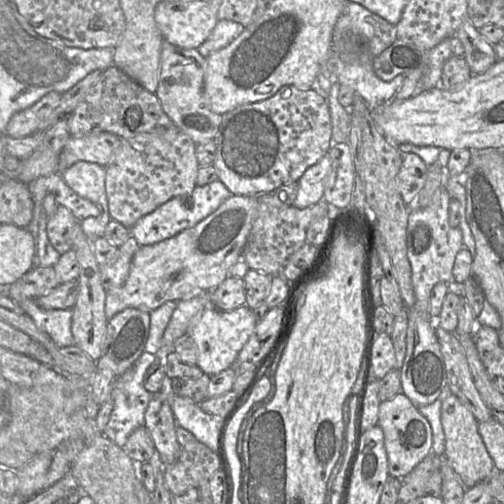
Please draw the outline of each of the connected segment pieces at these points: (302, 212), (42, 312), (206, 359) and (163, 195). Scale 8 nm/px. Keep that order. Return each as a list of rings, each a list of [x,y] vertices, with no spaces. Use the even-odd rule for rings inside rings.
[[[272,193],[258,196],[256,217],[248,235],[242,258],[252,270],[269,276],[281,275],[287,260],[306,244],[306,231],[313,220],[328,215],[328,203],[322,199],[304,209],[281,203]]]
[[[32,298],[16,302],[31,317],[36,326],[58,346],[74,345],[71,309],[44,309],[37,304],[36,299]]]
[[[246,305],[230,311],[219,310],[213,306],[204,308],[186,332],[197,347],[197,366],[209,376],[232,367],[239,352],[252,335],[255,326],[256,320],[252,309]]]
[[[181,131],[172,141],[151,134],[122,139],[118,153],[105,167],[105,190],[112,220],[131,228],[140,218],[168,200],[190,194],[196,187],[200,167],[196,145]]]

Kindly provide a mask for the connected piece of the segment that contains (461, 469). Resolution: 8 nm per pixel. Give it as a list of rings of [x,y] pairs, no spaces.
[[[450,391],[442,402],[441,423],[445,434],[445,451],[442,457],[447,460],[466,488],[486,481],[497,472],[493,459],[479,434],[479,421]]]

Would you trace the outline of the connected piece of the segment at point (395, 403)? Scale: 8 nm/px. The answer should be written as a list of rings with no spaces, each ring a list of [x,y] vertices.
[[[404,393],[380,402],[379,423],[384,433],[389,474],[401,478],[410,473],[426,456],[432,453],[433,435],[427,419]]]

